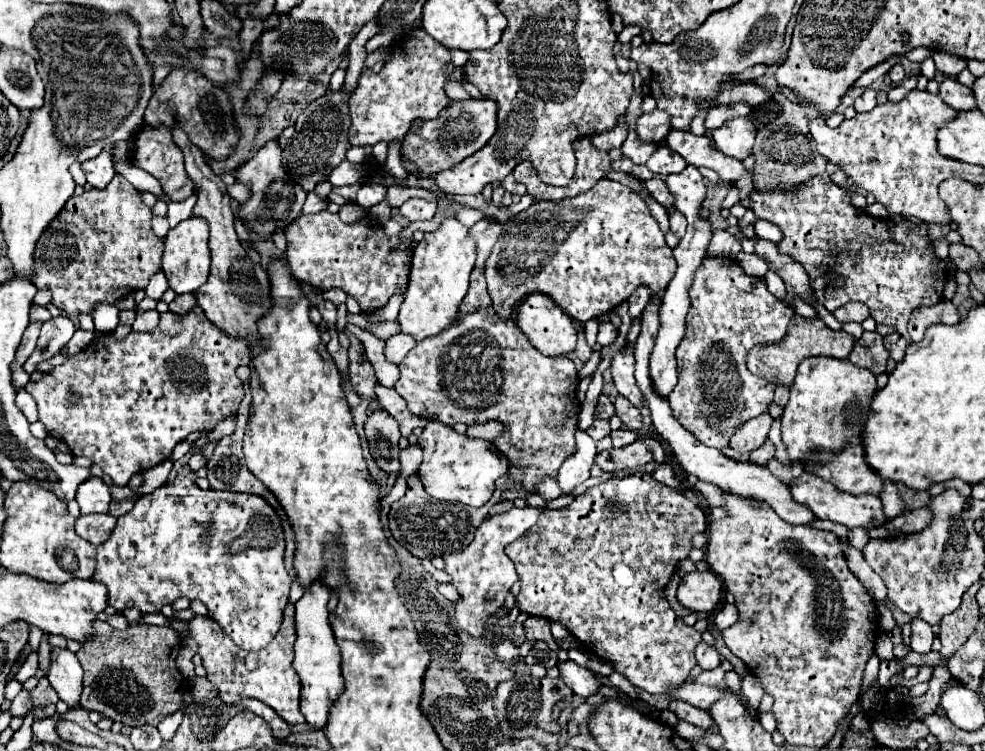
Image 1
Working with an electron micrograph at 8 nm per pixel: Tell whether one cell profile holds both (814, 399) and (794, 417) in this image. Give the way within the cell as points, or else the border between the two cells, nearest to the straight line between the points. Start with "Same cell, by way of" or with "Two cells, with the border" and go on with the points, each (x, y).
Same cell, by way of (809, 411)

